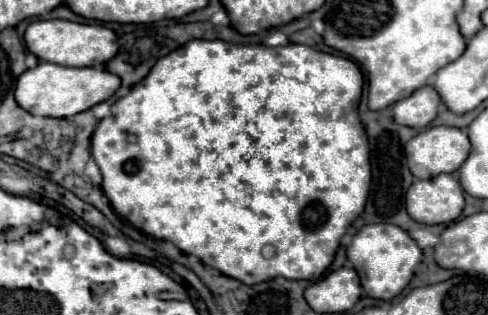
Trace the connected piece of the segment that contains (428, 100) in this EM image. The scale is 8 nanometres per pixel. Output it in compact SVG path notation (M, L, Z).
M426 85L422 89L416 89L410 97L406 97L402 101L396 101L392 105L394 121L398 125L424 129L436 117L438 105L440 105L440 95L436 93L434 87Z

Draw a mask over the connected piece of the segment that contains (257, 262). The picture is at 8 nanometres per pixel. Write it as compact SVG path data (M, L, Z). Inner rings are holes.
M194 39L194 41L188 41L186 45L182 45L180 49L176 49L174 53L168 53L166 57L158 59L156 65L150 69L150 73L138 83L132 87L130 95L118 99L114 105L112 105L112 115L110 117L104 117L100 119L94 135L92 135L92 157L94 161L98 163L100 167L100 173L102 173L102 191L104 195L110 199L110 205L112 209L122 217L126 219L132 227L144 231L146 235L152 235L156 239L162 239L162 241L170 241L174 243L180 251L184 253L190 253L190 255L196 255L204 265L208 267L214 267L218 269L220 273L232 277L232 279L238 279L246 285L256 285L256 283L262 283L262 281L270 281L274 277L286 277L286 279L306 279L306 281L316 281L322 277L322 273L328 269L328 265L332 263L334 259L334 253L340 245L340 239L342 235L346 233L348 225L364 211L364 205L366 205L366 199L368 199L368 189L370 189L370 149L368 149L368 137L366 137L366 131L360 123L360 117L358 117L358 101L360 101L360 93L362 93L362 71L358 69L358 65L346 57L336 57L336 55L330 55L330 53L322 53L322 51L316 51L308 45L298 45L298 43L290 43L290 45L284 45L284 47L266 47L266 45L236 45L236 43L226 43L226 41L220 41L220 39L214 39L214 41L206 41L206 39ZM128 135L134 135L136 141L128 141Z

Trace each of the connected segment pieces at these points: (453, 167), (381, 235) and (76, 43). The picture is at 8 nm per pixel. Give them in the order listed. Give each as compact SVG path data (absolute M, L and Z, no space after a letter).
M430 127L416 137L412 137L406 147L406 161L414 177L418 179L430 179L436 177L438 173L454 173L460 169L460 165L466 161L470 153L470 141L468 135L462 129L456 127Z
M372 223L364 225L352 239L346 251L348 261L358 271L364 291L376 299L396 297L412 279L414 267L422 261L422 251L416 241L398 225L392 223Z
M46 19L34 21L28 25L24 33L24 43L30 53L34 53L40 61L58 63L66 67L100 67L118 51L116 35L112 29L104 25L86 25L72 23L64 19Z

